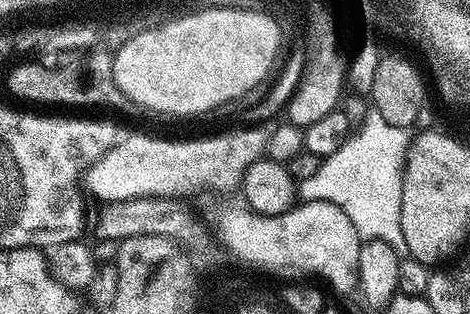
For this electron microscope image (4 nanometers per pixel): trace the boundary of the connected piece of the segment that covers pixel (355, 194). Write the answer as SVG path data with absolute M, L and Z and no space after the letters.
M370 113L350 134L336 153L319 162L316 173L308 181L297 184L296 191L303 200L328 201L344 213L363 240L379 239L387 242L399 257L406 255L404 229L400 229L400 201L402 200L402 166L406 164L406 148L412 135L407 128L388 125L384 117Z

